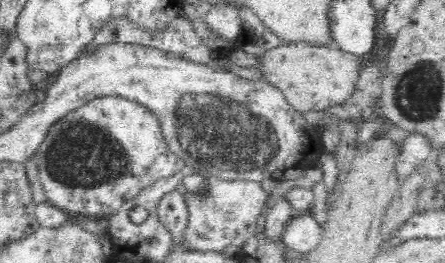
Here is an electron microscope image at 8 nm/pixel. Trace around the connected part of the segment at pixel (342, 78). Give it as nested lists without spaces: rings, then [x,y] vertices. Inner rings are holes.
[[[305,42],[282,43],[279,47],[265,52],[256,69],[262,73],[273,86],[280,88],[289,103],[303,113],[303,102],[307,92],[307,102],[327,98],[335,106],[351,100],[357,92],[359,71],[364,59],[356,54],[349,54],[343,50],[331,50],[329,46],[308,44]]]

